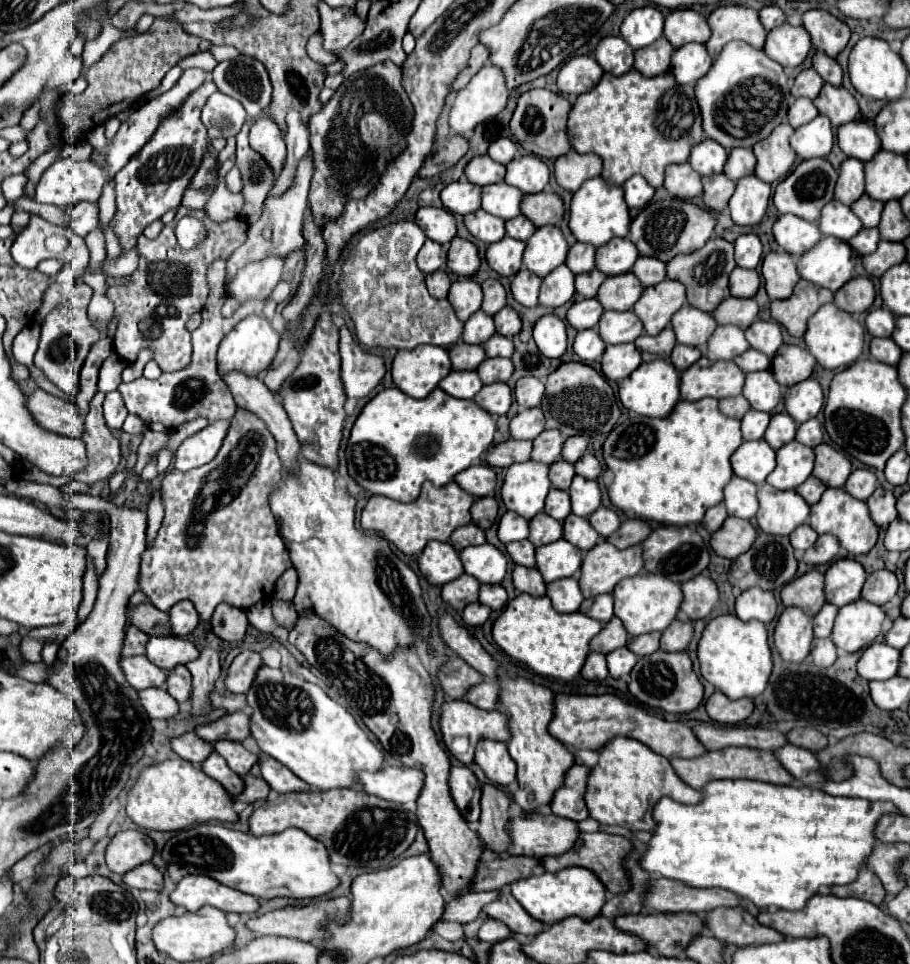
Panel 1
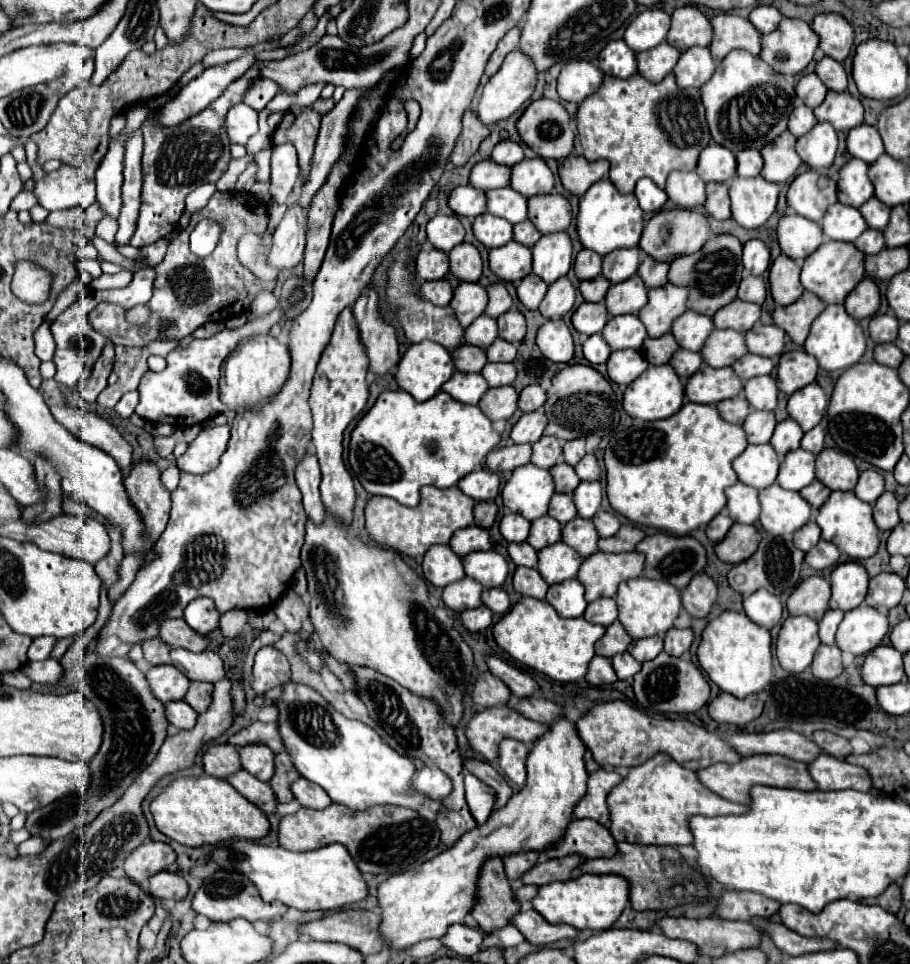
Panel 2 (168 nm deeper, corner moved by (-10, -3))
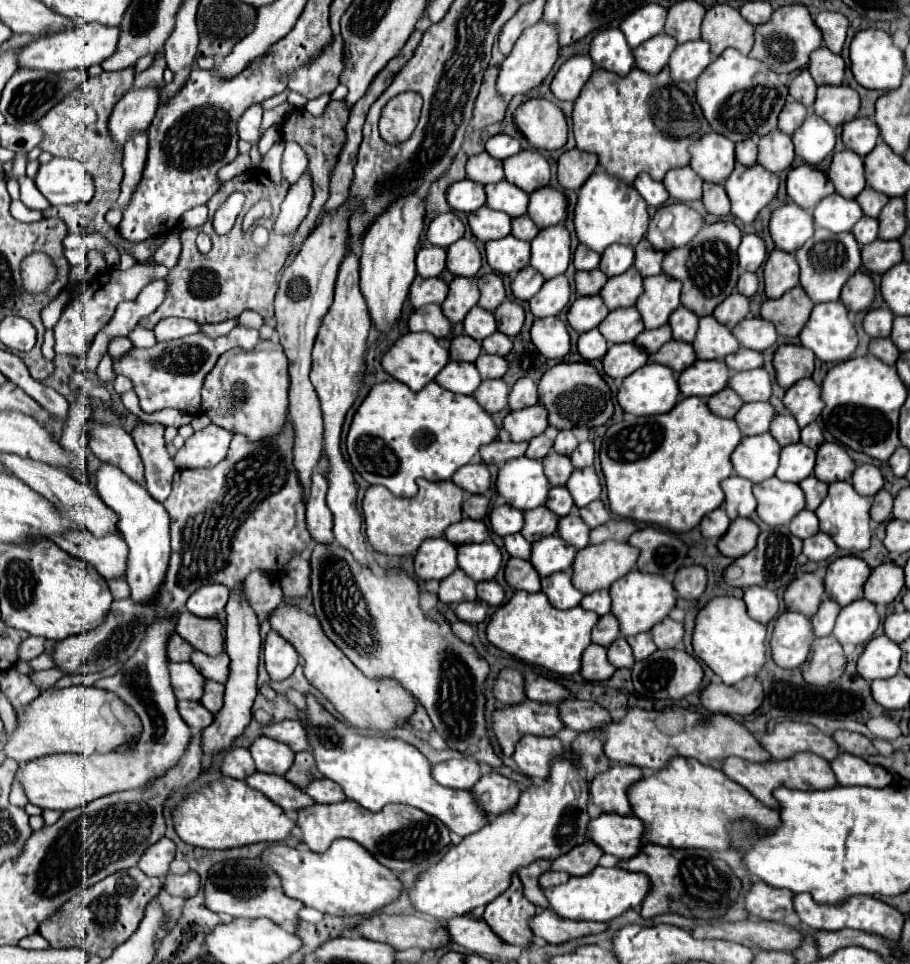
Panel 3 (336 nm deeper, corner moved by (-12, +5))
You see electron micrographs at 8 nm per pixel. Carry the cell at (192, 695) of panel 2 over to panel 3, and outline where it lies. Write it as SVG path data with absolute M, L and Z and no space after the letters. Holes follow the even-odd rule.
M205 680L205 690L203 696L199 700L211 714L215 714L221 706L223 706L223 684L213 682L213 680Z

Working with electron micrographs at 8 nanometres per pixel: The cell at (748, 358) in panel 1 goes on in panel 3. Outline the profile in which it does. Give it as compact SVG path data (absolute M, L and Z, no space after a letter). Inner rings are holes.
M739 348L735 354L729 354L725 358L725 362L735 372L753 370L753 368L761 368L763 366L763 354L755 352L755 350L749 350L749 348Z

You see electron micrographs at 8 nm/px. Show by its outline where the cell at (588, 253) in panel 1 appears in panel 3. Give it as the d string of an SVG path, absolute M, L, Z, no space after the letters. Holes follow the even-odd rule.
M579 244L573 254L573 264L577 270L595 270L595 268L599 268L599 260L601 260L601 256L597 252L593 252L591 248L587 248L585 244Z

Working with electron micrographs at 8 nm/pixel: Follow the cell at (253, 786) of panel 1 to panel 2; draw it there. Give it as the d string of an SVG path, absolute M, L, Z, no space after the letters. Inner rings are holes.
M287 752L277 754L277 758L275 758L275 776L271 778L269 784L271 784L271 788L273 788L273 792L275 792L275 796L277 796L279 802L291 802L293 800L293 794L291 794L289 786L297 778L301 778L301 774L293 766L289 754Z

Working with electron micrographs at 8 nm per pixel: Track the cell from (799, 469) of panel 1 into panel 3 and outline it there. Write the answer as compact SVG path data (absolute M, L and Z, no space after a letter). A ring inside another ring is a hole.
M797 442L781 450L781 462L775 476L783 482L801 482L813 474L813 468L815 468L815 450Z

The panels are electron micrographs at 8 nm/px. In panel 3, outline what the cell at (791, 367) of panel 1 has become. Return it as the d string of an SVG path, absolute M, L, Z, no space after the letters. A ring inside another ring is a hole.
M795 344L779 346L775 352L775 358L773 358L777 384L787 390L797 380L811 376L813 360L815 360L815 354L803 346L795 346Z

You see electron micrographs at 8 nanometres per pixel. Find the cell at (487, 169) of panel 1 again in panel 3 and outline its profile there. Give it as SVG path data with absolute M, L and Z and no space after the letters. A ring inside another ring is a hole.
M487 152L475 154L467 162L467 178L481 184L501 182L503 180L503 162L489 156Z

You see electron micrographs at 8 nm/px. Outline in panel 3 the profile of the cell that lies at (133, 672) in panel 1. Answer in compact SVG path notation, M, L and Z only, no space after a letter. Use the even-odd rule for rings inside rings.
M169 662L169 674L179 700L199 700L203 696L205 678L191 666L191 662Z

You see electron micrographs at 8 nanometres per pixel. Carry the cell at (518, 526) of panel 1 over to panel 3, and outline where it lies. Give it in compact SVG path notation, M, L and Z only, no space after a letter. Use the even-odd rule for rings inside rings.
M495 506L491 510L491 528L497 536L509 536L509 534L517 534L521 532L525 520L523 520L523 512L515 510L513 506Z

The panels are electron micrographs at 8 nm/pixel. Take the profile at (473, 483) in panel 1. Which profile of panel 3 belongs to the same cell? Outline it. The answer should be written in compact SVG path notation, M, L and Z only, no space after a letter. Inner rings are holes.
M467 464L453 474L453 482L469 494L485 494L491 488L491 472L487 464Z

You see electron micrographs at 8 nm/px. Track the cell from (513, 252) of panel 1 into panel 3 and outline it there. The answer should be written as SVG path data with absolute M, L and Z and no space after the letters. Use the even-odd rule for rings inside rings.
M505 236L485 244L485 254L489 266L499 274L513 274L523 270L531 258L531 246L515 236Z

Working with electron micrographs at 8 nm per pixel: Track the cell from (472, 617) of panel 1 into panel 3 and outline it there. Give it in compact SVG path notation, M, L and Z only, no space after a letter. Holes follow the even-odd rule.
M473 600L473 602L461 602L455 606L455 614L459 620L469 622L469 624L479 624L487 618L489 604L483 600Z

